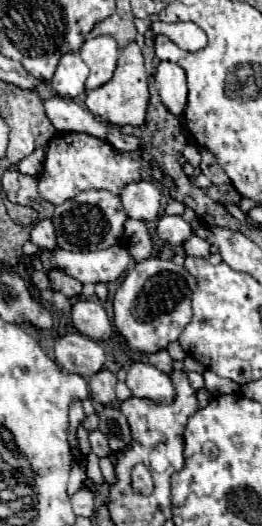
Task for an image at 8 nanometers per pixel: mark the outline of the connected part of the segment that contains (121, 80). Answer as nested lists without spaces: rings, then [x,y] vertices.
[[[131,41],[125,49],[121,49],[121,57],[117,61],[117,69],[113,77],[101,85],[99,89],[87,91],[85,105],[89,111],[113,125],[133,125],[139,127],[145,121],[145,109],[149,103],[149,91],[147,91],[147,73],[143,67],[143,55],[135,41]]]

